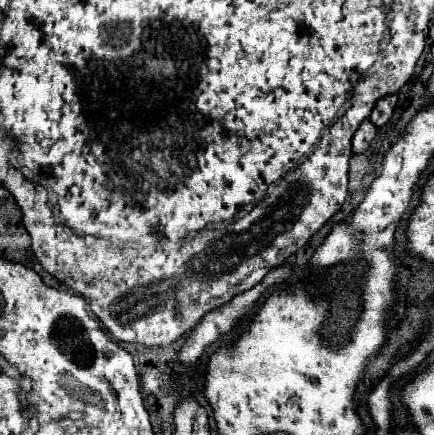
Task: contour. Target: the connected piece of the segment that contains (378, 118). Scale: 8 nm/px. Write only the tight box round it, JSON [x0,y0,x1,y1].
[369,95,397,127]

